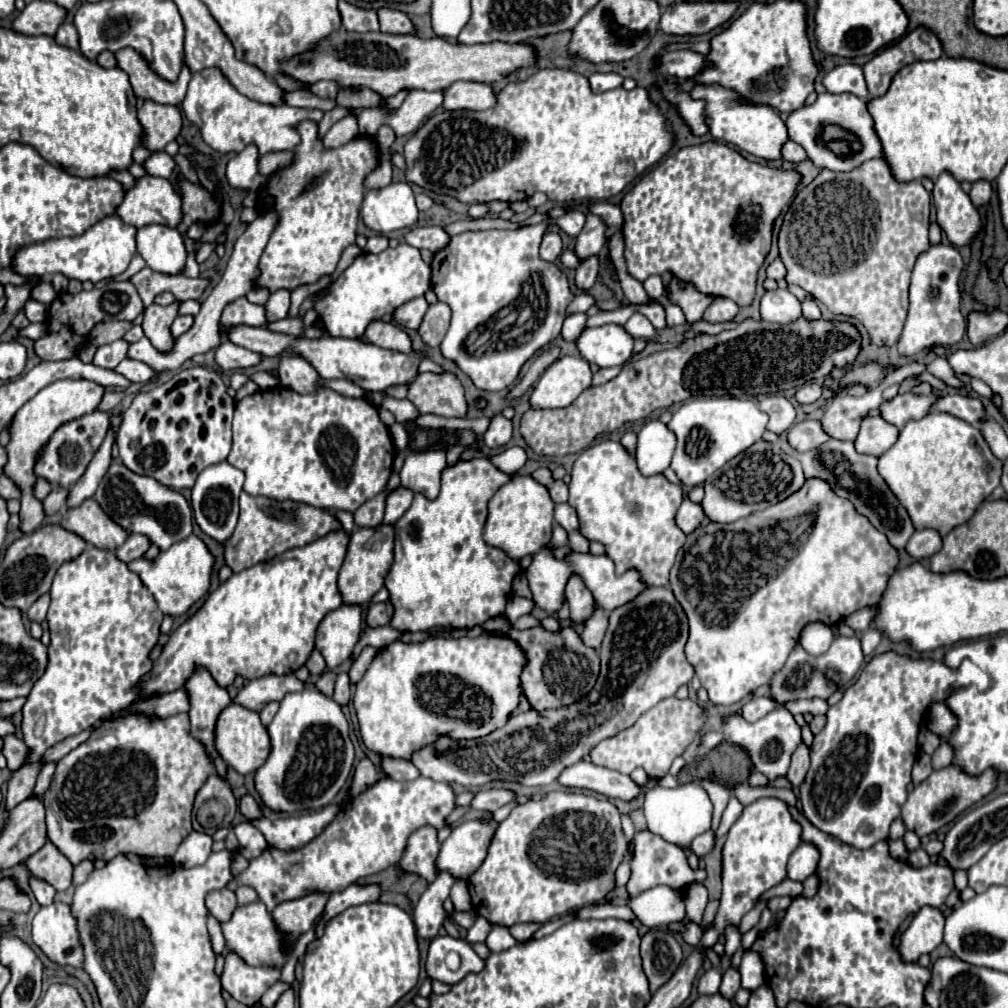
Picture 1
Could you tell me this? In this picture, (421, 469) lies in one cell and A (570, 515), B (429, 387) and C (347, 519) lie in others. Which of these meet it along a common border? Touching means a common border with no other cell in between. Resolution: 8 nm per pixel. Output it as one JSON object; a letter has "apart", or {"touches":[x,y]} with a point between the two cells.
{"A":"apart","B":"apart","C":"apart"}

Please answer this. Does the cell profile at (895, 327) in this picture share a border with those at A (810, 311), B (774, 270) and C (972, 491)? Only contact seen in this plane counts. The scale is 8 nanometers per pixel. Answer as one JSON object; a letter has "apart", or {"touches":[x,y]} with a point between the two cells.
{"A":{"touches":[813,298]},"B":{"touches":[783,265]},"C":"apart"}

